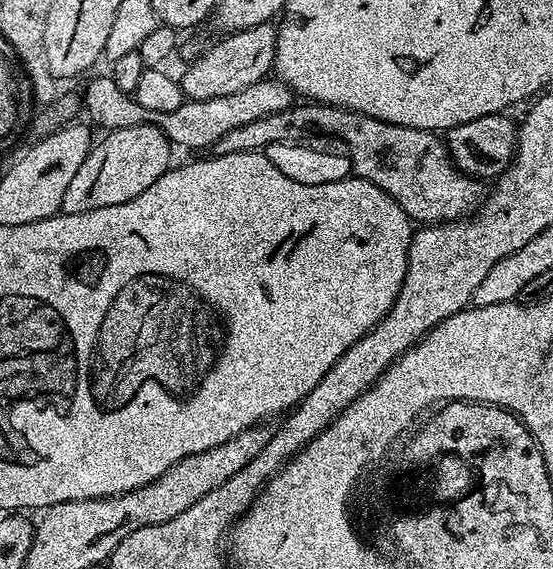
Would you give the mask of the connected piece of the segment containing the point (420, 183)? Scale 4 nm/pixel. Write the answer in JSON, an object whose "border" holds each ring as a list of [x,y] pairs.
{"border":[[[306,100],[299,104],[293,104],[283,111],[272,112],[262,119],[254,120],[250,124],[241,125],[232,129],[226,136],[216,140],[212,150],[214,154],[239,154],[240,152],[263,152],[270,144],[284,144],[285,142],[305,143],[313,139],[313,134],[327,134],[338,142],[343,142],[344,153],[350,158],[353,177],[363,178],[372,184],[376,184],[404,212],[414,224],[433,224],[436,222],[457,222],[478,209],[483,197],[483,183],[477,178],[471,178],[464,171],[458,170],[456,164],[450,159],[450,153],[446,150],[445,141],[435,131],[421,130],[420,128],[408,128],[400,124],[388,124],[384,120],[376,120],[372,116],[364,116],[355,110],[346,110],[343,106],[333,106],[327,102]]]}

